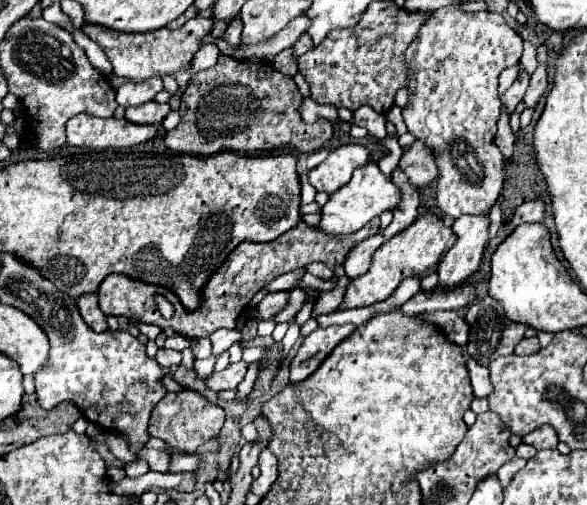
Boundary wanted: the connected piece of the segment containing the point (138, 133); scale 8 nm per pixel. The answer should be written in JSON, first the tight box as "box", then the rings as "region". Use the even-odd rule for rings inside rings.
{"box":[67,113,155,151],"region":[[[79,113],[67,121],[67,143],[94,151],[126,150],[155,137],[155,125],[137,125],[127,119],[101,119]]]}

